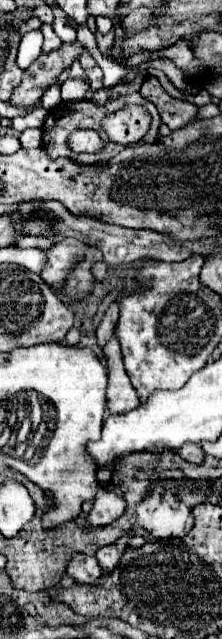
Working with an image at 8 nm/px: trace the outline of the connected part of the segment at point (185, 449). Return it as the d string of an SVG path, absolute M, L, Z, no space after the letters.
M183 444L179 450L175 450L177 454L189 454L189 456L197 456L197 464L203 464L205 460L205 452L201 448L201 444Z

